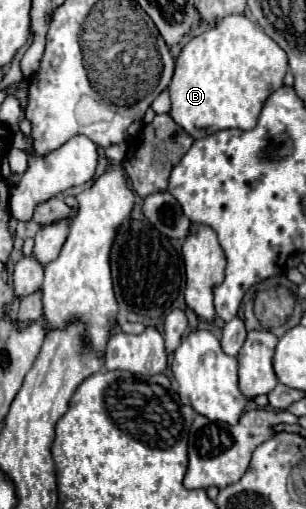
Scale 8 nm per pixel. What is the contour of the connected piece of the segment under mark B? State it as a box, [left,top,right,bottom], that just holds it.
[169,16,287,138]

